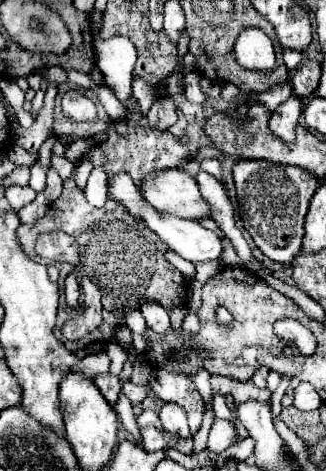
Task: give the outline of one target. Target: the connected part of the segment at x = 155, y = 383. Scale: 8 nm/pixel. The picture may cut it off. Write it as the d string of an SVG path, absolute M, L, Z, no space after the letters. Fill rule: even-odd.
M153 367L149 385L151 385L151 391L155 393L155 397L177 403L187 411L189 427L193 433L199 429L201 417L203 417L203 399L189 377L177 375L177 373L167 373L159 367Z

